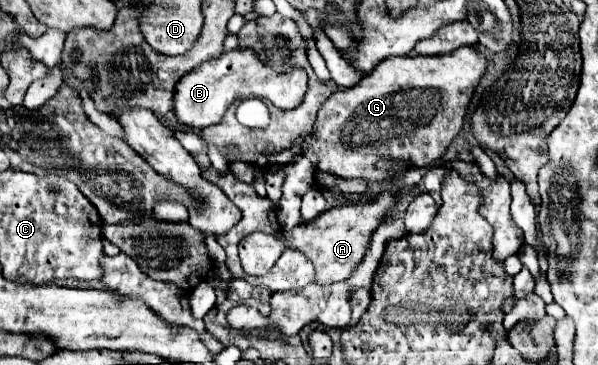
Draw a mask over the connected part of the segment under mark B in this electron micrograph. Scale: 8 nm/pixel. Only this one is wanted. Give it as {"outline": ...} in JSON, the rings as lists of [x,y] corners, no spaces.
{"outline":[[[234,48],[218,58],[206,60],[202,66],[182,76],[174,94],[174,112],[182,126],[206,128],[220,122],[226,108],[238,98],[256,96],[262,100],[272,100],[272,104],[276,104],[278,108],[290,110],[292,106],[298,106],[298,100],[302,100],[302,94],[306,92],[306,82],[308,76],[302,68],[292,68],[284,74],[278,74],[256,50]]]}

